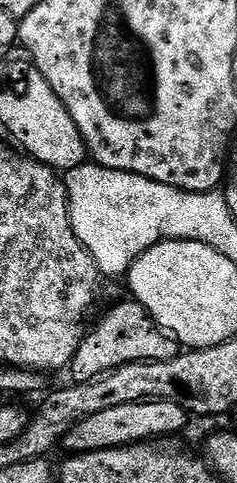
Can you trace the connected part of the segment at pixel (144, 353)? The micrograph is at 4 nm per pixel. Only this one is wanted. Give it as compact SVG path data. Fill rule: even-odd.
M135 301L120 303L112 307L100 319L96 328L89 330L80 340L70 364L72 379L85 383L97 379L108 371L118 369L127 363L149 363L150 361L166 361L181 354L181 344L177 343L167 331L148 315L148 310Z

